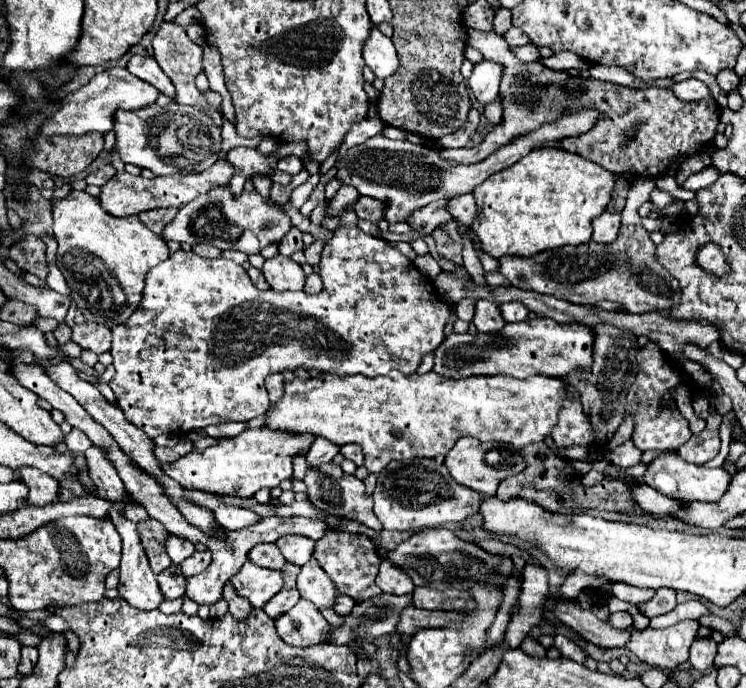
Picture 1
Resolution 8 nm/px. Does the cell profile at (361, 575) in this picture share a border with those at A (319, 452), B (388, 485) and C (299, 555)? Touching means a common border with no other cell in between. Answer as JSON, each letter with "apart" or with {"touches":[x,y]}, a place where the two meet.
{"A":"apart","B":"apart","C":{"touches":[313,548]}}

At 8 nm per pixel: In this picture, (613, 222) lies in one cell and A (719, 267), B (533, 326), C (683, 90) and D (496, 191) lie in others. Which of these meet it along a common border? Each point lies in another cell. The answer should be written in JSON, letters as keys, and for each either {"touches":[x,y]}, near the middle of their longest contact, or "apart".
{"A":"apart","B":"apart","C":"apart","D":{"touches":[592,221]}}

